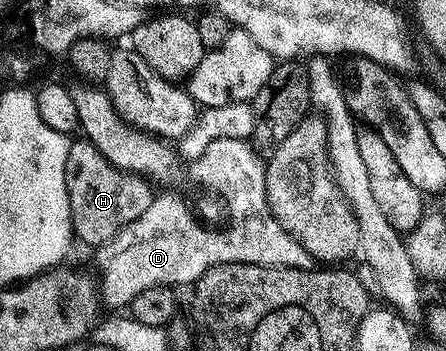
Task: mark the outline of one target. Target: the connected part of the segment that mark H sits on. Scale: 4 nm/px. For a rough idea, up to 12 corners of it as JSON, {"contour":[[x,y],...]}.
{"contour":[[82,137],[66,166],[70,224],[97,249],[155,194]]}

